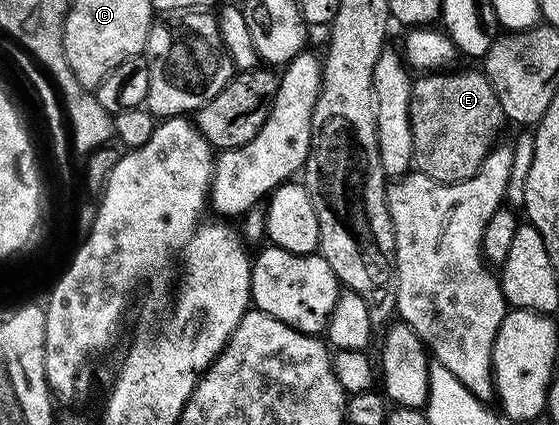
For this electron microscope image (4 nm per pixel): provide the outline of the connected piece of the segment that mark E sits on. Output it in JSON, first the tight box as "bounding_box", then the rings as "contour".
{"bounding_box":[411,70,505,184],"contour":[[[436,70],[420,75],[411,86],[414,167],[438,184],[473,178],[505,125],[501,102],[497,102],[497,94],[493,94],[493,86],[482,71],[455,71]]]}

